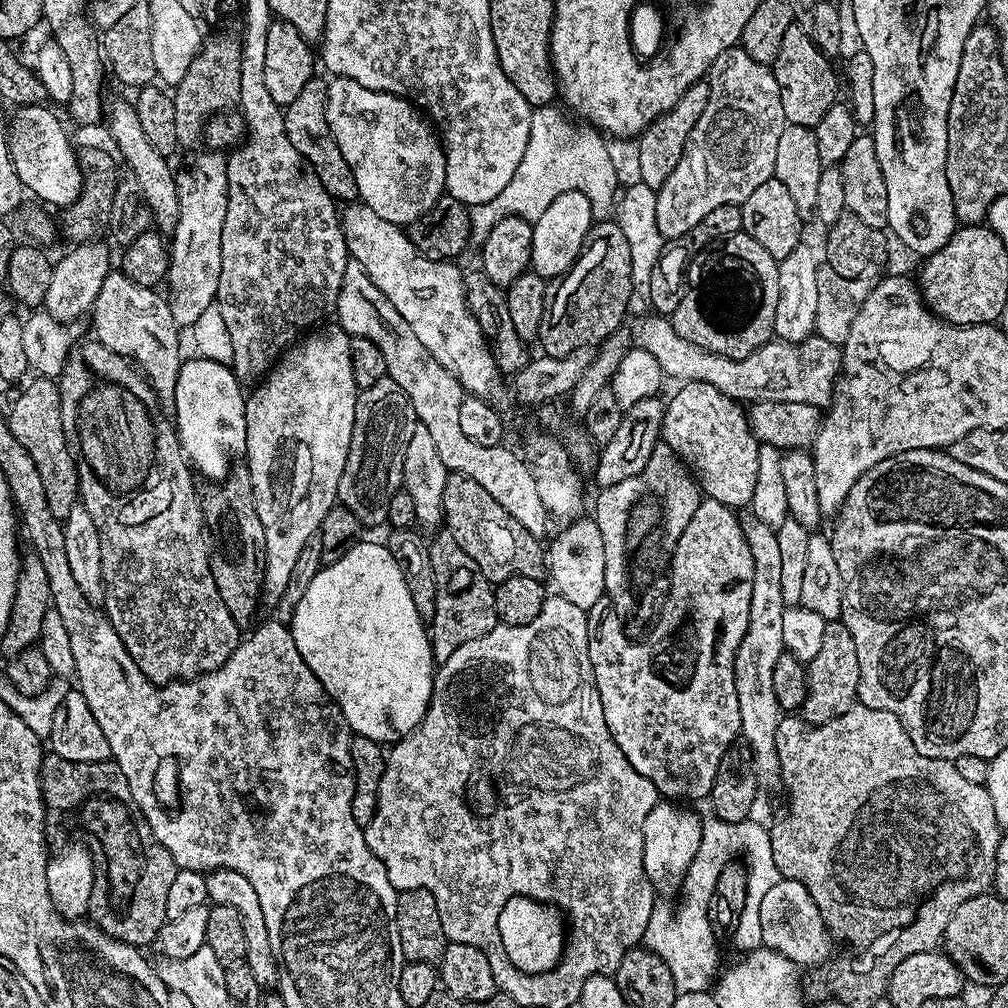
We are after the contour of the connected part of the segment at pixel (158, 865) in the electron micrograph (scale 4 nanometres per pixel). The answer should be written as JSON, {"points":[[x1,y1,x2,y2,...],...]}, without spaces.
{"points":[[48,754,40,767,40,786,47,823,51,827,53,824,56,828,77,828,84,832,83,843,92,853,96,877,88,903,91,923,97,924,106,935,123,944,145,946,151,940,153,943,159,937,160,927,168,920,166,897,178,869,170,850,166,850,166,846,154,838,154,830,150,830,146,818,138,815,126,774,122,774,120,767,111,759,102,762,70,762,61,756]]}

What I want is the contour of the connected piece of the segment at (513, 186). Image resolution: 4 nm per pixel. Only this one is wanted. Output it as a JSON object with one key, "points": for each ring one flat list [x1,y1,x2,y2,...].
{"points":[[549,106,533,111,530,142,526,142,526,154,522,154,522,162,518,162,514,178,510,178,502,194,490,198,490,202,471,205,473,241,482,242,486,234,490,234,490,230,494,230,494,226,507,216,520,216,533,222,542,218,550,202,554,202,558,194,566,194,570,190,578,190,590,198,592,214,597,221,609,219,618,198,618,183,607,154,605,137,591,126,575,119,567,120,563,116,565,113,557,108]]}

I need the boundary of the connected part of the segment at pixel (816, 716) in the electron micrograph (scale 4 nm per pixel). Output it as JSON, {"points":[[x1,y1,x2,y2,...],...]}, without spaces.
{"points":[[829,620,826,635,822,637,822,647,813,660,807,661,808,697,802,709,802,715,808,724,825,724,850,710,857,703,858,682,858,650,854,650,854,637,846,630,844,621]]}

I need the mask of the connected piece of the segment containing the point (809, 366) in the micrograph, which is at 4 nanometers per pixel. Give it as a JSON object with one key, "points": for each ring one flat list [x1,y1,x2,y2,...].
{"points":[[647,314,638,319,630,329,630,336,635,347,652,353,657,359,661,373,665,377,678,379,678,382,702,381,714,385,735,401,753,404,758,401,806,402,819,408,826,408,832,403,835,383,839,377,842,350,839,345,829,342,815,334,797,342,772,339,759,347,746,358,730,359,724,355,702,350,692,342,678,336,669,317,659,314]]}

